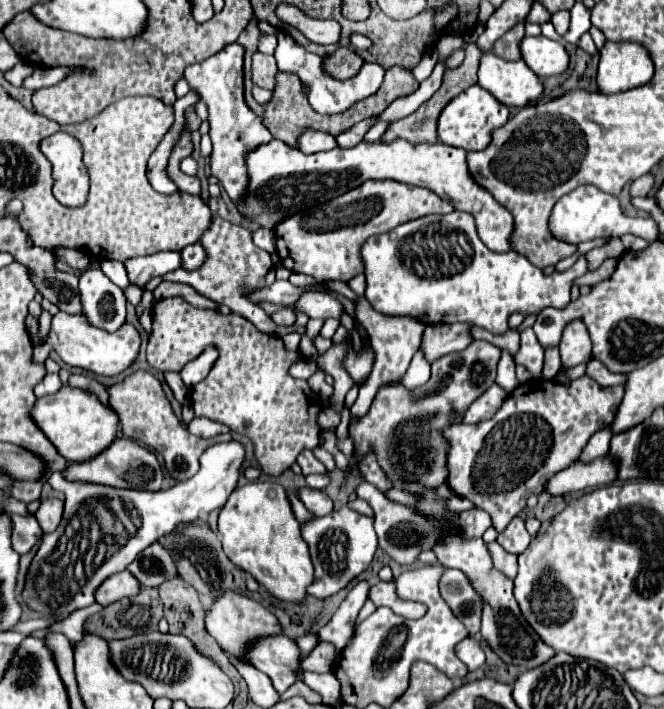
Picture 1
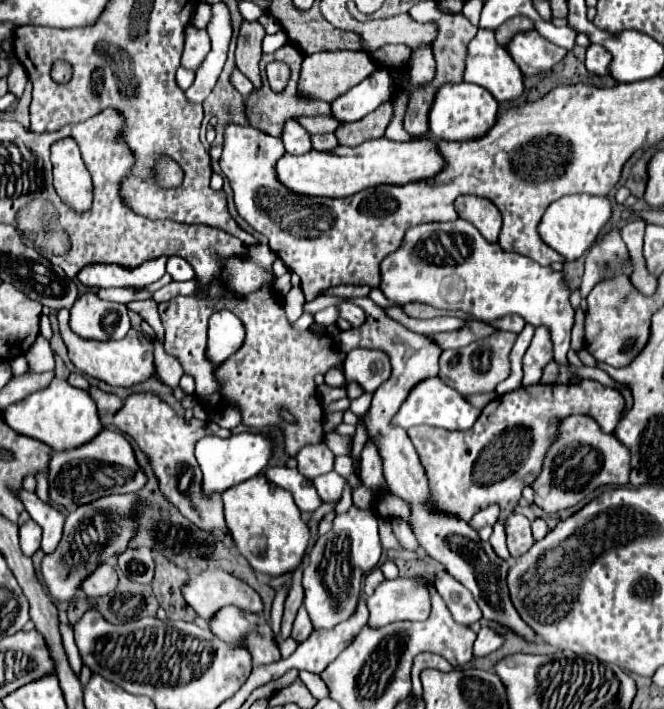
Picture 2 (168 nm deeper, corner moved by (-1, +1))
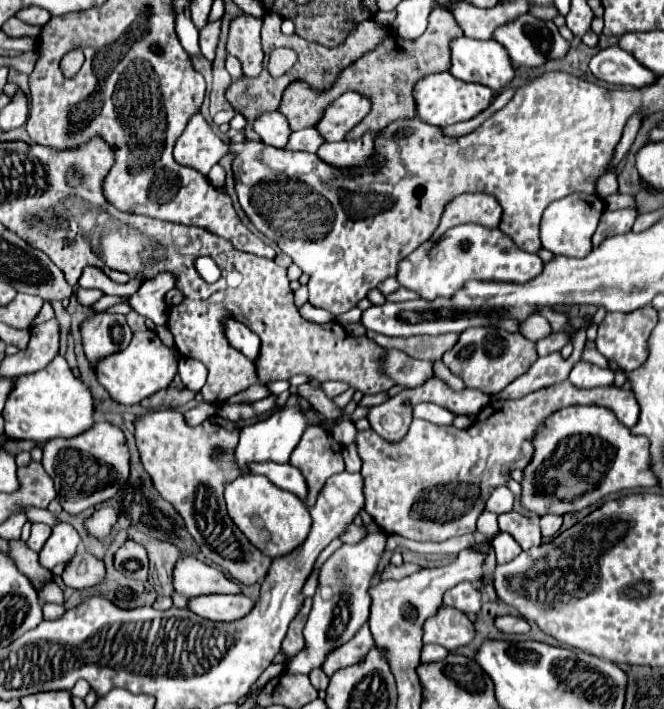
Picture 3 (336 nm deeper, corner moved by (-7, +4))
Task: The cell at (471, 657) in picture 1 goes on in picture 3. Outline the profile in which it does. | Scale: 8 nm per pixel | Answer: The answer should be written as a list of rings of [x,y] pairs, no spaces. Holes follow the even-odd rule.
[[[500,616],[494,620],[494,624],[504,634],[528,634],[528,630],[530,630],[526,620],[514,618],[514,616]]]

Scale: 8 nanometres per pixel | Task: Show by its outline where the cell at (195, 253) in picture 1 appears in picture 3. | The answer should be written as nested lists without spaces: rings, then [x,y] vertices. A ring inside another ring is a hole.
[[[160,272],[150,280],[144,280],[144,284],[138,288],[136,294],[130,296],[130,306],[134,312],[142,314],[144,318],[152,320],[156,326],[166,324],[168,318],[168,308],[162,300],[168,290],[176,286],[176,276],[172,272]]]

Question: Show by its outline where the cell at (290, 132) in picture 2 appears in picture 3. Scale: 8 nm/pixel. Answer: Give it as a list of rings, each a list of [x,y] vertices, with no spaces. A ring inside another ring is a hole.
[[[268,112],[262,114],[258,120],[254,120],[254,130],[256,134],[270,146],[276,148],[286,148],[288,144],[288,134],[292,134],[292,128],[288,124],[288,118],[280,112]]]

